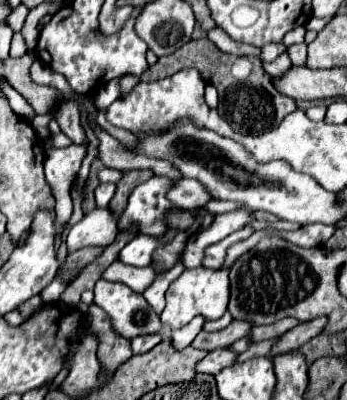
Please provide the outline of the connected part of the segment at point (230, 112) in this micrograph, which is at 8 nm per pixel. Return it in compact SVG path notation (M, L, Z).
M202 38L202 40L190 40L188 44L184 44L180 50L176 50L174 54L162 56L154 66L150 66L150 70L146 70L140 80L144 82L154 82L154 80L162 80L168 78L184 68L196 68L200 70L202 78L210 84L214 84L218 88L220 94L220 104L218 104L218 112L220 116L240 134L250 134L250 136L258 136L264 134L272 128L276 128L286 114L290 114L292 110L296 110L296 102L280 92L276 92L276 86L272 82L272 78L264 72L262 62L258 56L250 58L252 62L252 72L248 78L238 80L232 76L232 64L236 62L236 56L232 54L224 54L222 50L216 50L216 44L212 44L212 40Z

